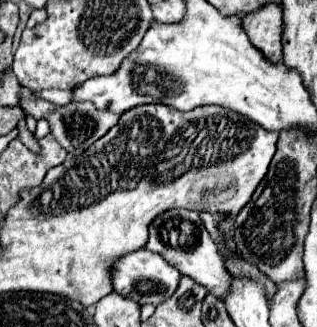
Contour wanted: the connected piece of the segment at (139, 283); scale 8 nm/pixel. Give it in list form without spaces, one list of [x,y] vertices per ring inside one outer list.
[[[140,249],[140,251],[134,251],[132,255],[124,255],[124,259],[120,259],[120,263],[116,263],[116,269],[112,275],[114,291],[136,301],[138,305],[164,303],[168,297],[174,295],[174,291],[178,289],[178,283],[180,283],[180,271],[176,267],[172,267],[170,263],[166,263],[164,257],[160,257],[148,249]]]

